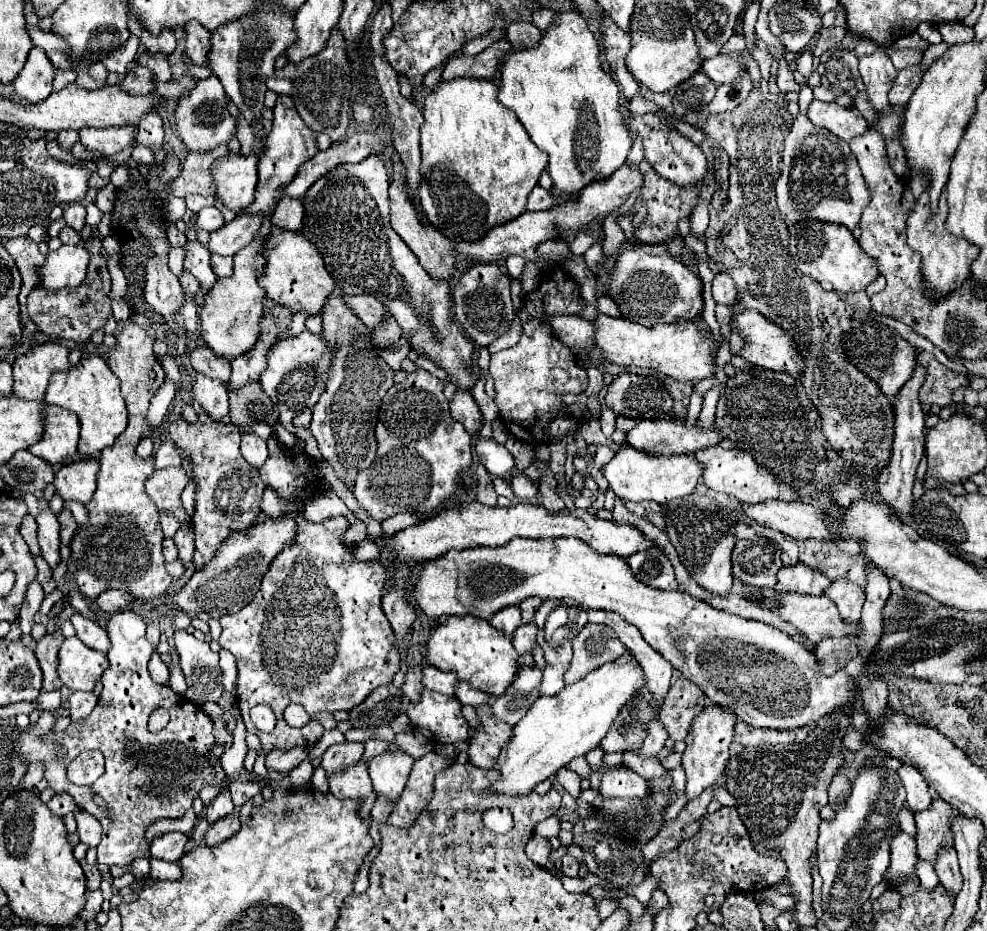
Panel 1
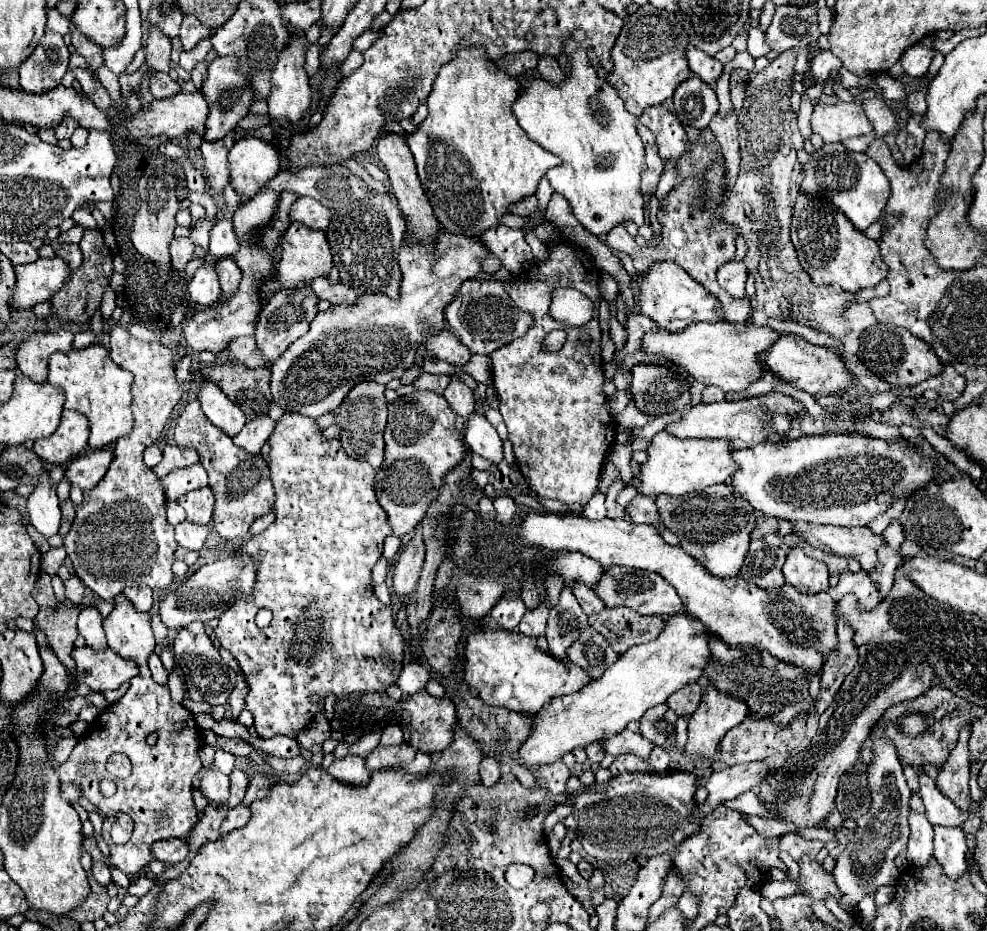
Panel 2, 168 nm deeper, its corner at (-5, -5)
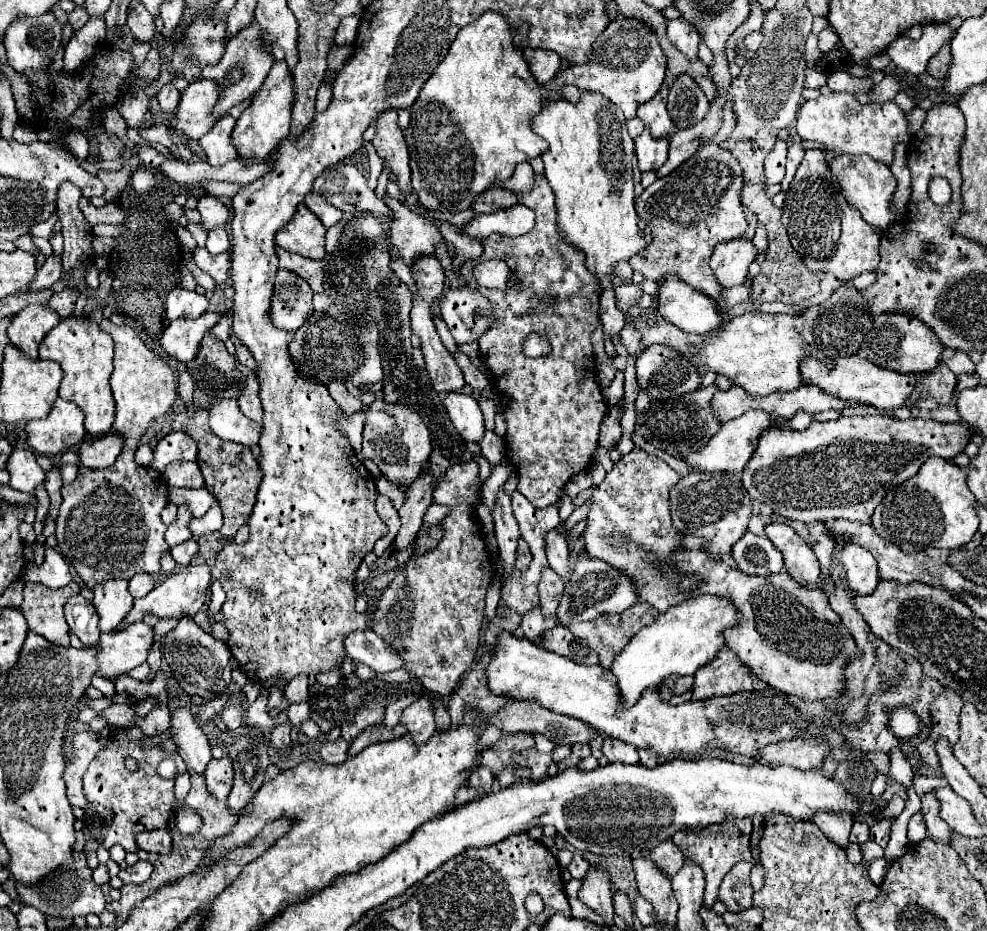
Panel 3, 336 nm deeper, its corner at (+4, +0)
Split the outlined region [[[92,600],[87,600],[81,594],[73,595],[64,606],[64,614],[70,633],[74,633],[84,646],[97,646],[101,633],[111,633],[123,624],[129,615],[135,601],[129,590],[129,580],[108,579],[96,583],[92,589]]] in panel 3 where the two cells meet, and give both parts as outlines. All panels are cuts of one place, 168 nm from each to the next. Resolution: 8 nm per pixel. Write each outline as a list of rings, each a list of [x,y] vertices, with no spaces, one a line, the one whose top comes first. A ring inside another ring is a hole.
[[[108,579],[96,583],[91,602],[99,616],[101,633],[111,633],[123,624],[135,601],[129,590],[129,580]]]
[[[81,594],[73,595],[64,606],[70,633],[74,633],[84,646],[97,646],[100,637],[99,616],[90,600]]]

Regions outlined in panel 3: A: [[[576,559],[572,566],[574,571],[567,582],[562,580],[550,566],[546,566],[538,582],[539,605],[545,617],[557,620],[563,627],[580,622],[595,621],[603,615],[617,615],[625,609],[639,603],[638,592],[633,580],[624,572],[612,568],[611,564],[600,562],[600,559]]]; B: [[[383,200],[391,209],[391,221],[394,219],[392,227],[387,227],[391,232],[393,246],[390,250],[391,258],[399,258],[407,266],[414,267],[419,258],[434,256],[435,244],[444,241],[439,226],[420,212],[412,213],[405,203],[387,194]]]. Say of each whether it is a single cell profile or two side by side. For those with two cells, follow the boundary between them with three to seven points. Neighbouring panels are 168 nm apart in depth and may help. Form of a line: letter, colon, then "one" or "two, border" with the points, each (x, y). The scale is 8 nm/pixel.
A: two, border (565, 582), (558, 606), (555, 609), (557, 619)
B: one

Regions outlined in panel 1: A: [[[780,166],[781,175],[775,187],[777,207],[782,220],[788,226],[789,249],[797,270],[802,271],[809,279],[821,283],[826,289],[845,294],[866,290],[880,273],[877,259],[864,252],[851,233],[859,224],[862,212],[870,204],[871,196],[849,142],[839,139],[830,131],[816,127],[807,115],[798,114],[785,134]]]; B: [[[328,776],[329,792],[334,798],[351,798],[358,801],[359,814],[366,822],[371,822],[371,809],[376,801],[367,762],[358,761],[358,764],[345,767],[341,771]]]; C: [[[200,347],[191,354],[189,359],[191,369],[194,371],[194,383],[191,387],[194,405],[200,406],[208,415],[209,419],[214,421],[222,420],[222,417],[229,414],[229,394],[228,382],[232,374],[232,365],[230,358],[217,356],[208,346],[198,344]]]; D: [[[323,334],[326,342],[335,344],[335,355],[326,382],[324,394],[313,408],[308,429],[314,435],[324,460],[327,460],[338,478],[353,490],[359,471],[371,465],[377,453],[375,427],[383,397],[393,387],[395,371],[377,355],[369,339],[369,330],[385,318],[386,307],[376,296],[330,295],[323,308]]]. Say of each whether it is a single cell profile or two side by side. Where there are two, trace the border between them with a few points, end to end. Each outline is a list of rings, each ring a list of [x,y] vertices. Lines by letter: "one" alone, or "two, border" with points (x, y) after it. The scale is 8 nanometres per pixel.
A: two, border (788, 226), (803, 218), (813, 218), (843, 224), (851, 229)
B: one
C: two, border (194, 373), (199, 371), (218, 378), (227, 384)
D: two, border (343, 296), (343, 303), (369, 329)

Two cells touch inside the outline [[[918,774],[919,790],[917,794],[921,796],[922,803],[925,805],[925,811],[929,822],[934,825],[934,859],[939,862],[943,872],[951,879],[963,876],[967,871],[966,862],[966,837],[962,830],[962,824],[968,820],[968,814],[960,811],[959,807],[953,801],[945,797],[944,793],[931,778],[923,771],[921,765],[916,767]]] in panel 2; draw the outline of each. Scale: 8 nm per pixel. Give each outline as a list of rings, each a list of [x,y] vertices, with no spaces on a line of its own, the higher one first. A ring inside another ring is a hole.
[[[921,765],[916,767],[916,771],[919,780],[917,794],[921,796],[925,805],[929,822],[938,826],[962,827],[968,820],[968,814],[960,811],[950,798],[945,797],[936,783],[923,771]]]
[[[934,825],[934,859],[951,879],[963,876],[967,871],[967,845],[962,827]]]

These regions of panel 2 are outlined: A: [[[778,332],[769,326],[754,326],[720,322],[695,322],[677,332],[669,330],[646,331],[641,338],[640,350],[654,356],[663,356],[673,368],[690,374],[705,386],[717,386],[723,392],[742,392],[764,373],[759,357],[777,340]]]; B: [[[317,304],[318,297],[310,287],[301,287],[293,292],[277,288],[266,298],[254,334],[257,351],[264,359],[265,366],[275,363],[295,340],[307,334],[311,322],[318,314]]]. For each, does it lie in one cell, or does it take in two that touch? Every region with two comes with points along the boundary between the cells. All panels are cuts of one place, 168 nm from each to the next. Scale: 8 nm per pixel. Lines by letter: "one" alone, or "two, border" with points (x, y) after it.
A: one
B: one

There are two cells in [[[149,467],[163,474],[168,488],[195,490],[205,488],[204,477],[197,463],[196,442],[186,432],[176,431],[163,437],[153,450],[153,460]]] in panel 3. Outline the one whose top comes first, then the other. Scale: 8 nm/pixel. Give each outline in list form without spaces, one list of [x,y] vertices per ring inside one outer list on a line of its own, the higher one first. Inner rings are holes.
[[[182,431],[172,432],[157,443],[149,467],[162,473],[167,465],[177,461],[197,461],[196,442]]]
[[[177,461],[162,472],[168,488],[203,489],[204,477],[197,461]]]

